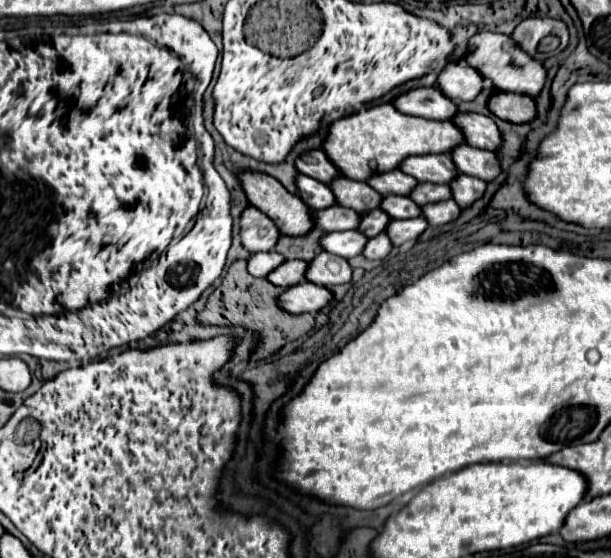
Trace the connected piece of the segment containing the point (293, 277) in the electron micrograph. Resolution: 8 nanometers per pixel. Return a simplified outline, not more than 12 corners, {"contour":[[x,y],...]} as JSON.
{"contour":[[286,261],[268,273],[268,281],[290,287],[304,281],[306,261]]}

